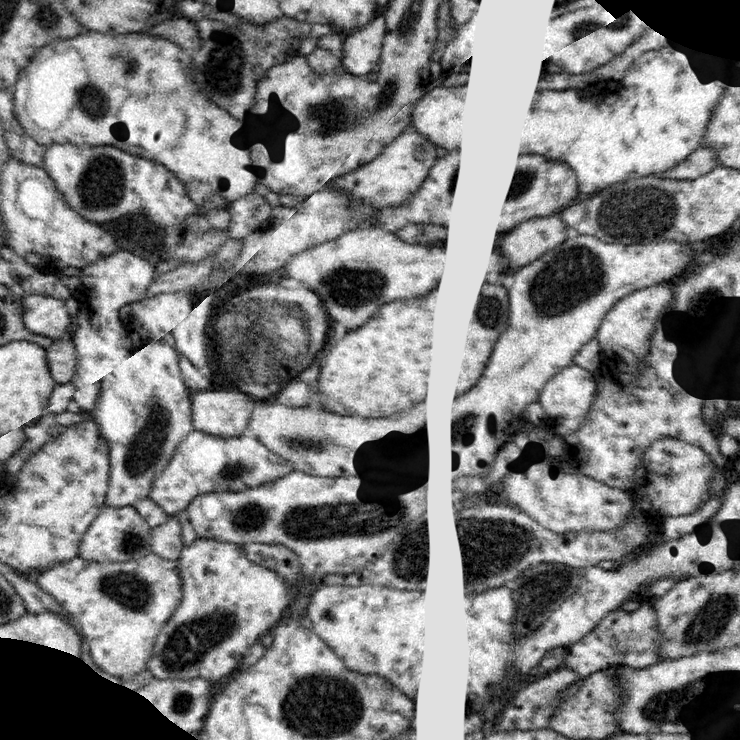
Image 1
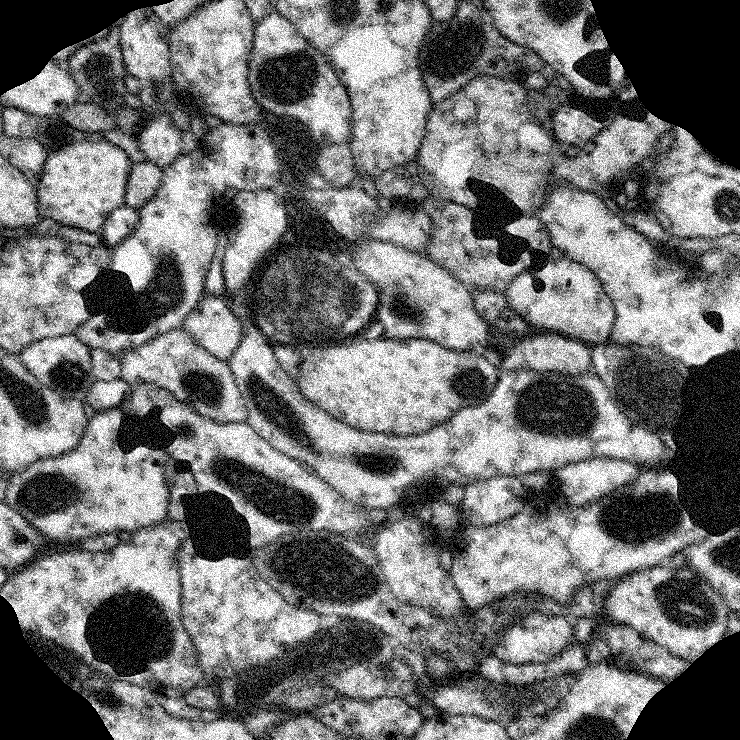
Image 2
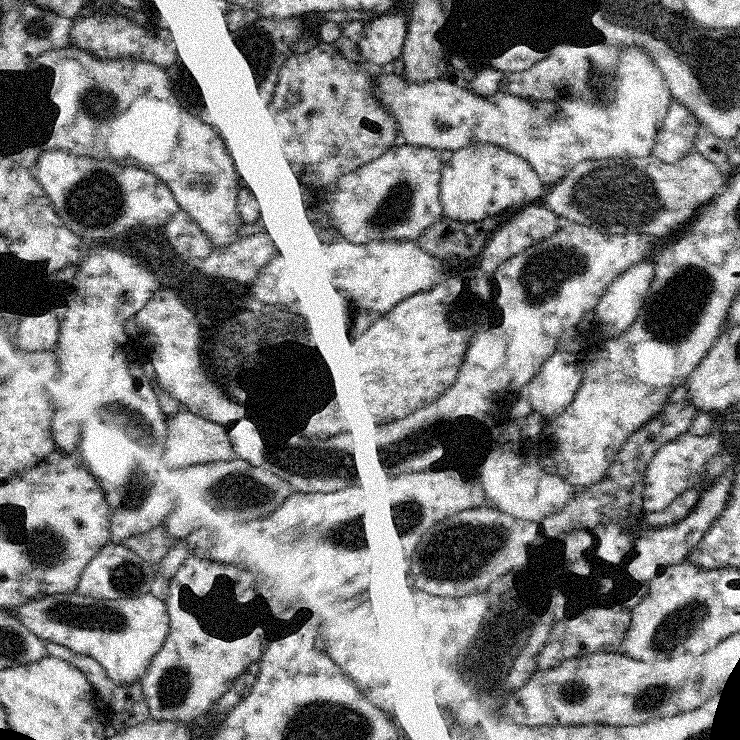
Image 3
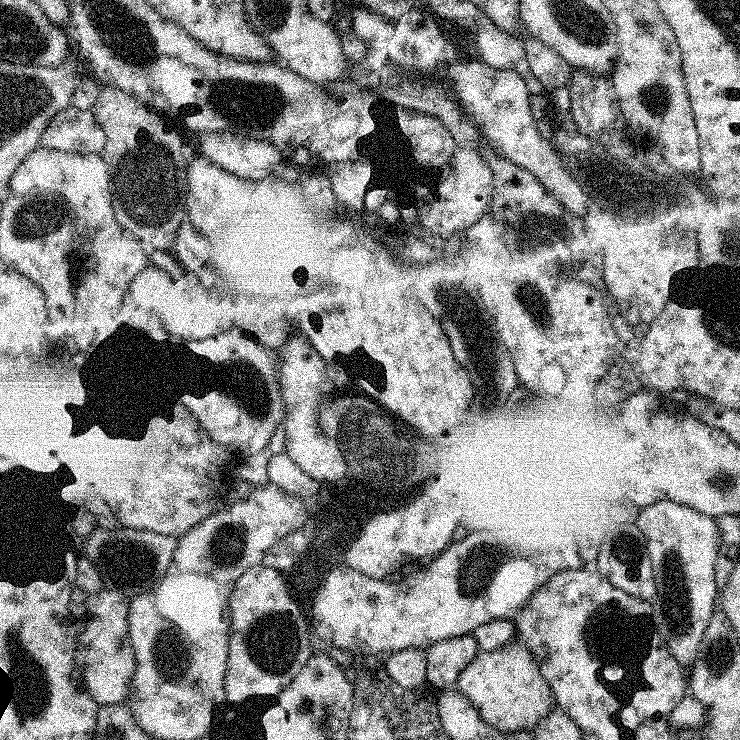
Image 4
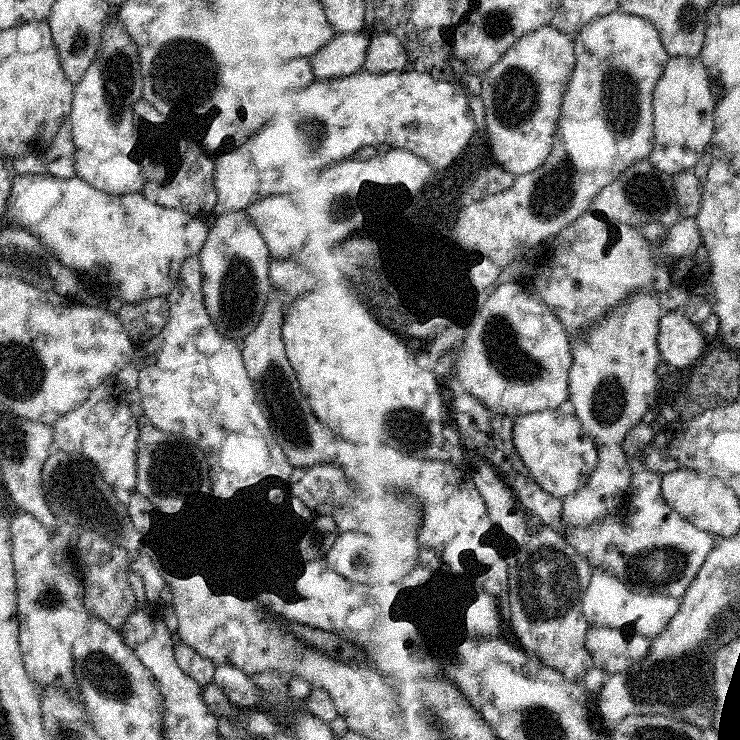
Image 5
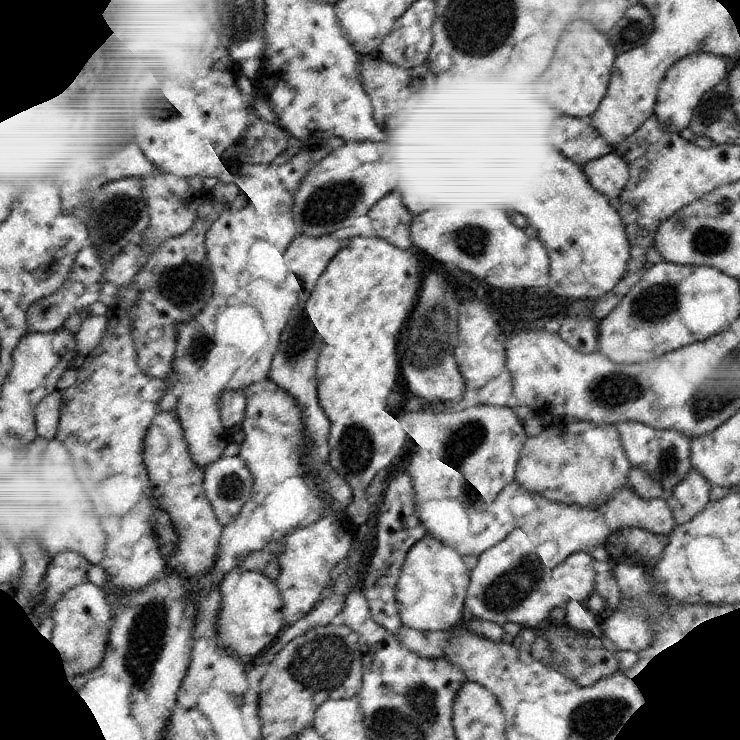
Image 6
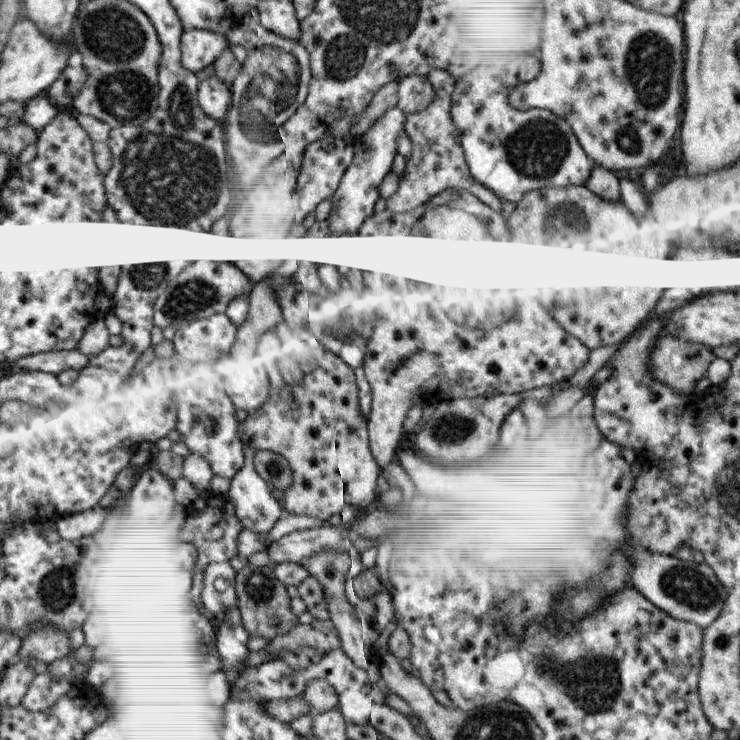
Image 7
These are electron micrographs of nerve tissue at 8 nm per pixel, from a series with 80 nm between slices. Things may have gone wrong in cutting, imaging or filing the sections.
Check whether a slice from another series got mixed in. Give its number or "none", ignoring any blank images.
7

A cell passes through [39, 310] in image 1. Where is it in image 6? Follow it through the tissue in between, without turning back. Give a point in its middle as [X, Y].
[607, 173]

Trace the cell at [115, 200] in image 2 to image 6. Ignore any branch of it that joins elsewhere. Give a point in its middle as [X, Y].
[577, 79]

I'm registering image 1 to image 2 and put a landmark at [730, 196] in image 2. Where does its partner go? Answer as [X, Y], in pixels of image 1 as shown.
[583, 29]

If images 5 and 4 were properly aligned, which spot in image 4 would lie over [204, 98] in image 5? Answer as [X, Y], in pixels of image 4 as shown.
[590, 614]

